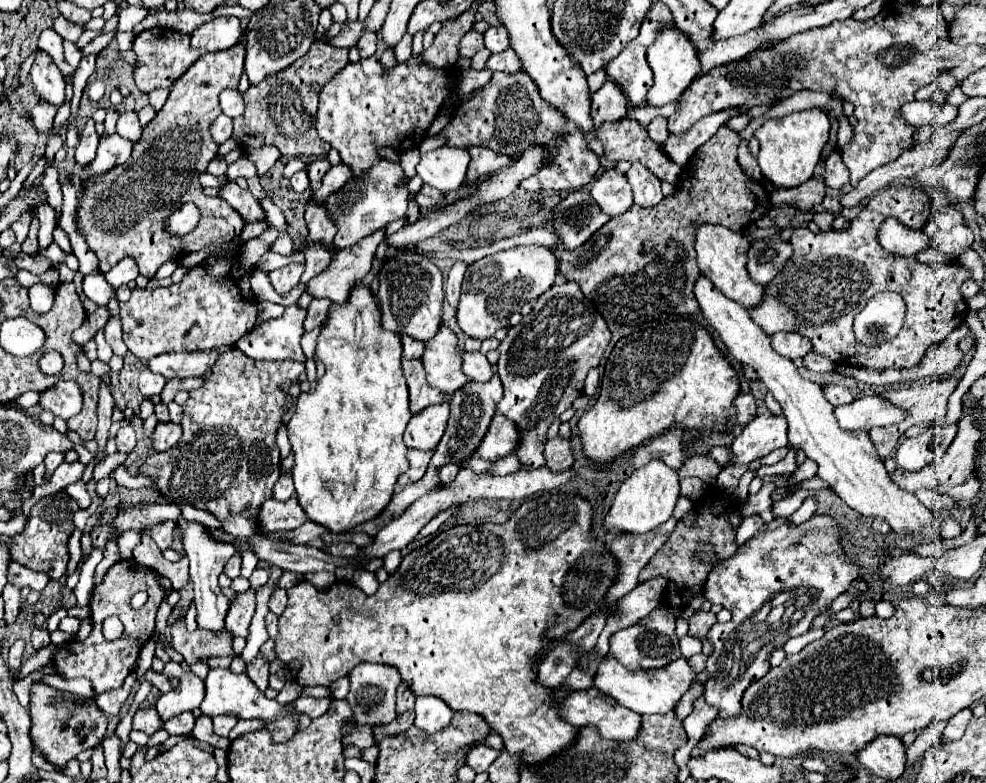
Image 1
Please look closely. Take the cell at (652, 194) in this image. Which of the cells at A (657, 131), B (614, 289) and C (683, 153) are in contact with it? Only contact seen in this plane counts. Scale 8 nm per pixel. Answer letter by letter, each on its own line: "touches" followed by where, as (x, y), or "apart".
A: apart
B: touches (649, 206)
C: apart

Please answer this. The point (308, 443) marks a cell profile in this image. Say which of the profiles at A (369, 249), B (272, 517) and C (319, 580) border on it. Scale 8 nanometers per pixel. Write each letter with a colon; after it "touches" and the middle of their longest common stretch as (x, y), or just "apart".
A: touches (349, 296)
B: touches (301, 507)
C: apart

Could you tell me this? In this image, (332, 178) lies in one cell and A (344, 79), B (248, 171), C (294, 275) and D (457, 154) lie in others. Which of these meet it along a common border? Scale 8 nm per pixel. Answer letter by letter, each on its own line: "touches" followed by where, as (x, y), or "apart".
A: touches (349, 167)
B: apart
C: apart
D: apart

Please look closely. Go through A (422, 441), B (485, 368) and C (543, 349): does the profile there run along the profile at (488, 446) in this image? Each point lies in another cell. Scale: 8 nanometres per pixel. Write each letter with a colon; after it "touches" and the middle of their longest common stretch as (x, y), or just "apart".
A: apart
B: apart
C: touches (516, 427)

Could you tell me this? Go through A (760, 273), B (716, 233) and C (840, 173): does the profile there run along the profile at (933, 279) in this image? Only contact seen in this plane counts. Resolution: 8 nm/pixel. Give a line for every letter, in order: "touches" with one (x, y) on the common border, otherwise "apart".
A: touches (784, 264)
B: touches (763, 299)
C: apart

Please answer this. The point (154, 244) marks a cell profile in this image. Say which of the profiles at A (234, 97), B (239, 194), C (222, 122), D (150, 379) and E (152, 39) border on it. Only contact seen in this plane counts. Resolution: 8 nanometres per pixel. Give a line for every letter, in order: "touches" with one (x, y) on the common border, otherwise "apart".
A: touches (219, 95)
B: touches (238, 212)
C: touches (210, 130)
D: apart
E: touches (185, 71)

